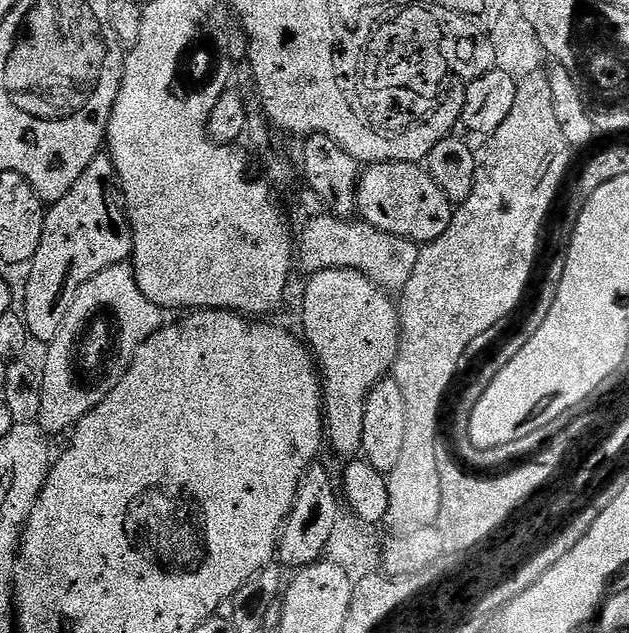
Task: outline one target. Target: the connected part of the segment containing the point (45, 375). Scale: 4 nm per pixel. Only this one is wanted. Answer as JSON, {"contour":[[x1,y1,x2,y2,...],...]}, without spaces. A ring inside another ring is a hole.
{"contour":[[131,263,115,264,106,270,102,270,94,278,90,278,90,282,86,282,86,286,82,286,82,290,78,290,78,294,74,298,74,306,70,306,70,314,66,314,66,322,62,326,58,338,47,345,48,357,44,360,44,368,42,367,40,378,40,385,42,386,42,410,38,421,40,427,49,434,64,431,67,433,69,430,75,429,80,419,86,414,90,414,90,410,97,408,110,394,110,390,114,390,114,386,118,386,118,382,122,382,122,378,134,362,138,350,149,343,147,340,155,332,159,333,163,329,166,323,164,316,166,316,165,309,159,308,154,302,150,302,150,298,146,298,146,294,142,294,142,290,136,281,136,272,132,269],[109,303,119,313,120,324,123,325,120,358,112,367,112,380,104,384,103,388,89,394,72,384,72,369,68,361,69,348,72,347,78,326,84,324,88,314,94,308]]}

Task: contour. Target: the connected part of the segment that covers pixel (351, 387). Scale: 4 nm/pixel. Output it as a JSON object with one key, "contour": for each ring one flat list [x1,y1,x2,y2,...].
{"contour":[[323,268,304,288,304,332,322,377,324,389,324,430,327,443,343,458,352,458,362,449,362,422,366,418,366,398,375,384,393,371,400,352,400,313,385,289,360,272,349,268]]}

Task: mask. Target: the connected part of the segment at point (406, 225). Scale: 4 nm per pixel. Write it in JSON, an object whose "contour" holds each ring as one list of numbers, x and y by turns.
{"contour":[[414,163,378,164,367,167,357,185,357,207,361,219,384,233,404,237,417,244,436,241,452,221,454,206,434,182,427,169]]}

